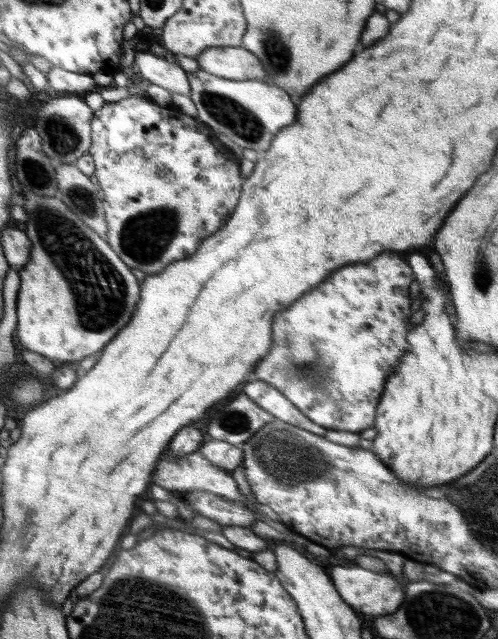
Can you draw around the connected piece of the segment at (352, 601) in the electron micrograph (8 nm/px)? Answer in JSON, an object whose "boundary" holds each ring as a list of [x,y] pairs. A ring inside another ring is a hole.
{"boundary":[[[353,565],[353,567],[335,567],[329,576],[341,595],[341,599],[357,614],[363,613],[363,615],[373,615],[373,617],[390,614],[405,599],[405,584],[393,575],[391,577],[389,574],[379,575],[371,569],[363,569],[363,567]],[[399,593],[401,593],[401,597],[395,597]]]}

